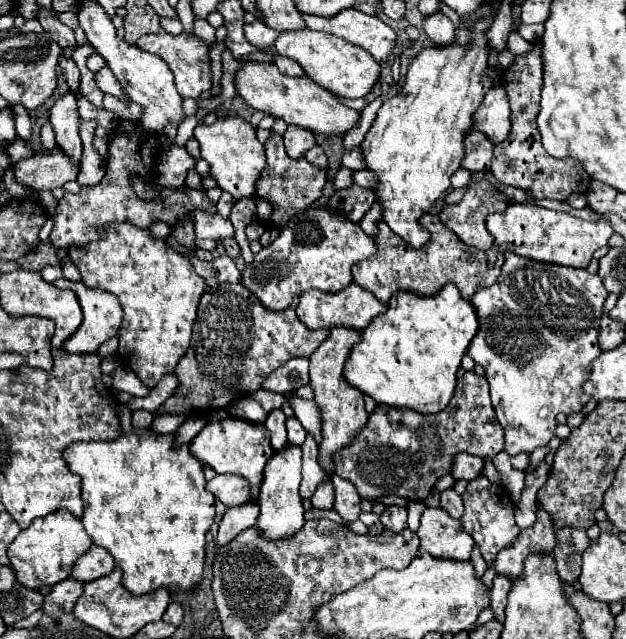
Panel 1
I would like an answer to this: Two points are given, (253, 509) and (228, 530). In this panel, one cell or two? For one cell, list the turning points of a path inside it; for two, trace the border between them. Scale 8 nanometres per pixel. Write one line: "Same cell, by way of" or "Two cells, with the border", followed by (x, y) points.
Same cell, by way of (230, 532)

